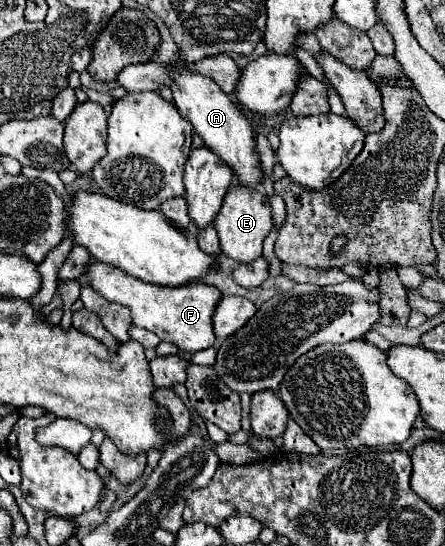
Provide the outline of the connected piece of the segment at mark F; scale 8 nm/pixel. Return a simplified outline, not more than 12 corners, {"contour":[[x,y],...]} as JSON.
{"contour":[[89,265],[89,285],[137,327],[197,353],[215,345],[221,299],[201,281],[155,287]]}

